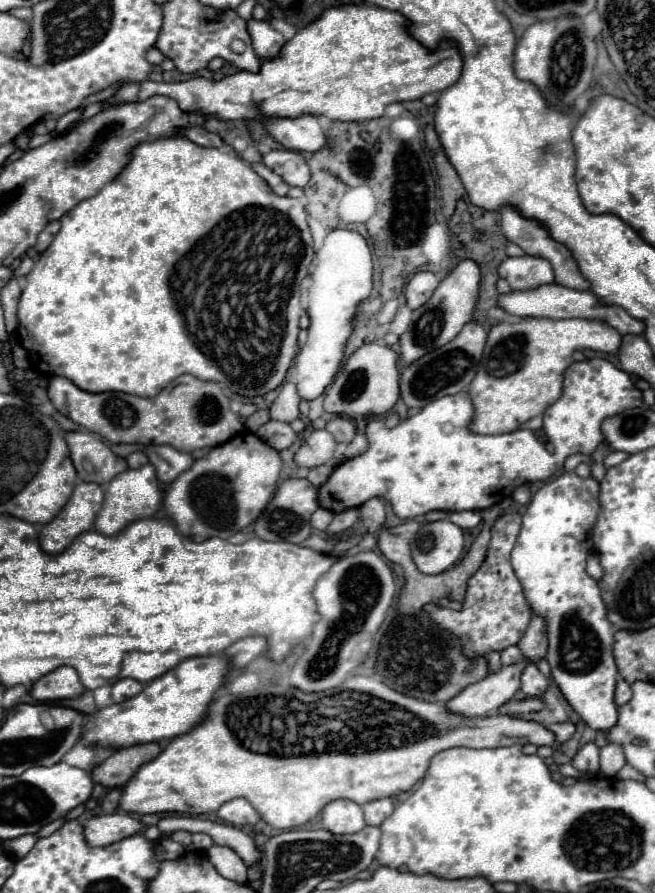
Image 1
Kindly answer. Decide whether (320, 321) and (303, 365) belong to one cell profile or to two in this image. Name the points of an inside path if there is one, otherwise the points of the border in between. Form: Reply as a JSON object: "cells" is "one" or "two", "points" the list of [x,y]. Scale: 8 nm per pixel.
{"cells":"one","points":[[320,344]]}

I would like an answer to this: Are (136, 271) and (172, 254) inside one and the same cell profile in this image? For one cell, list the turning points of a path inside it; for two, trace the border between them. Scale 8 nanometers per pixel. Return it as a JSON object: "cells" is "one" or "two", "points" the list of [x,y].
{"cells":"one","points":[[136,255],[163,254]]}

